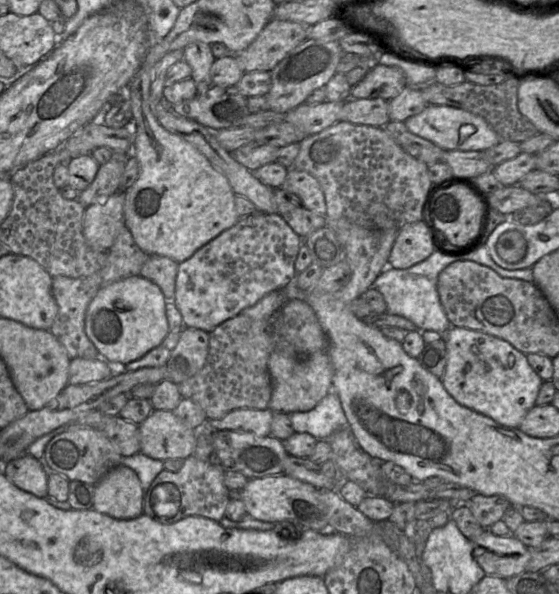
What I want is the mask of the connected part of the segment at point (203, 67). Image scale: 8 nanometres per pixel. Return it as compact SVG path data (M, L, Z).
M196 41L183 49L184 60L192 69L191 79L195 82L197 93L205 93L211 86L210 70L216 60L210 44Z

